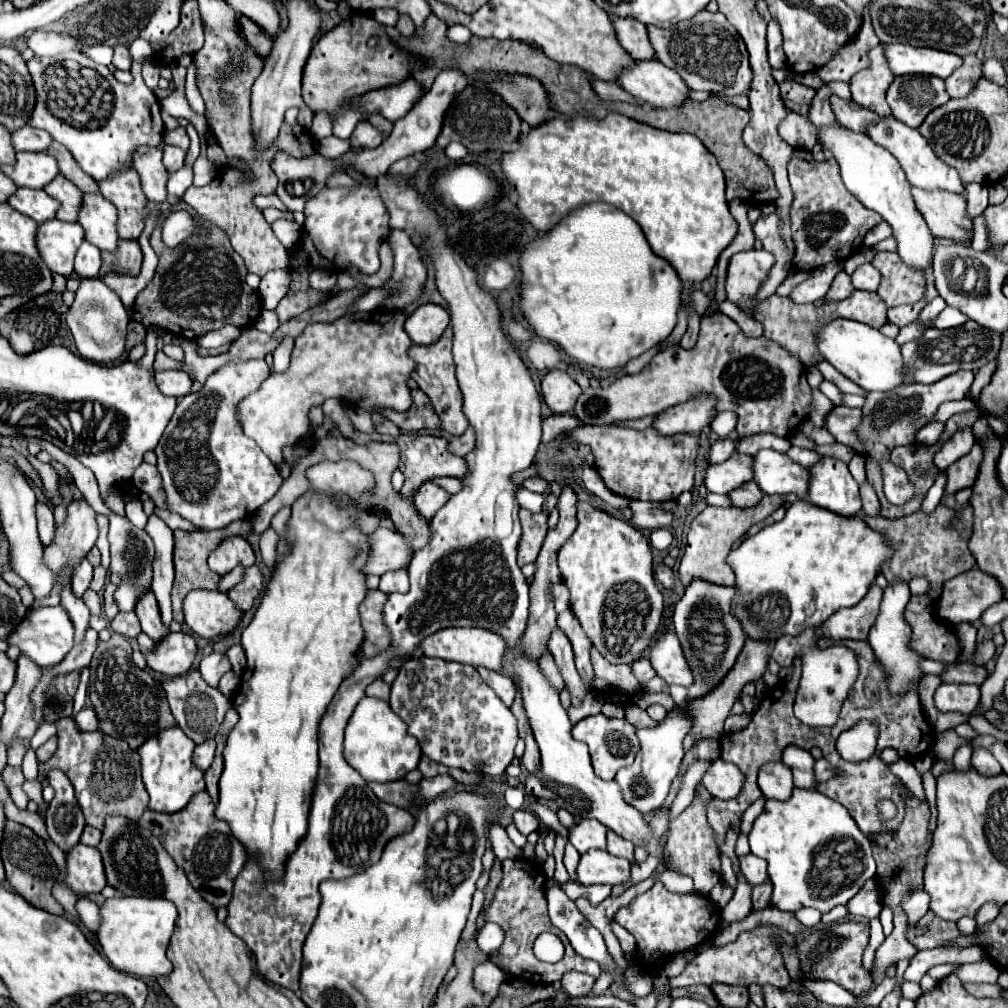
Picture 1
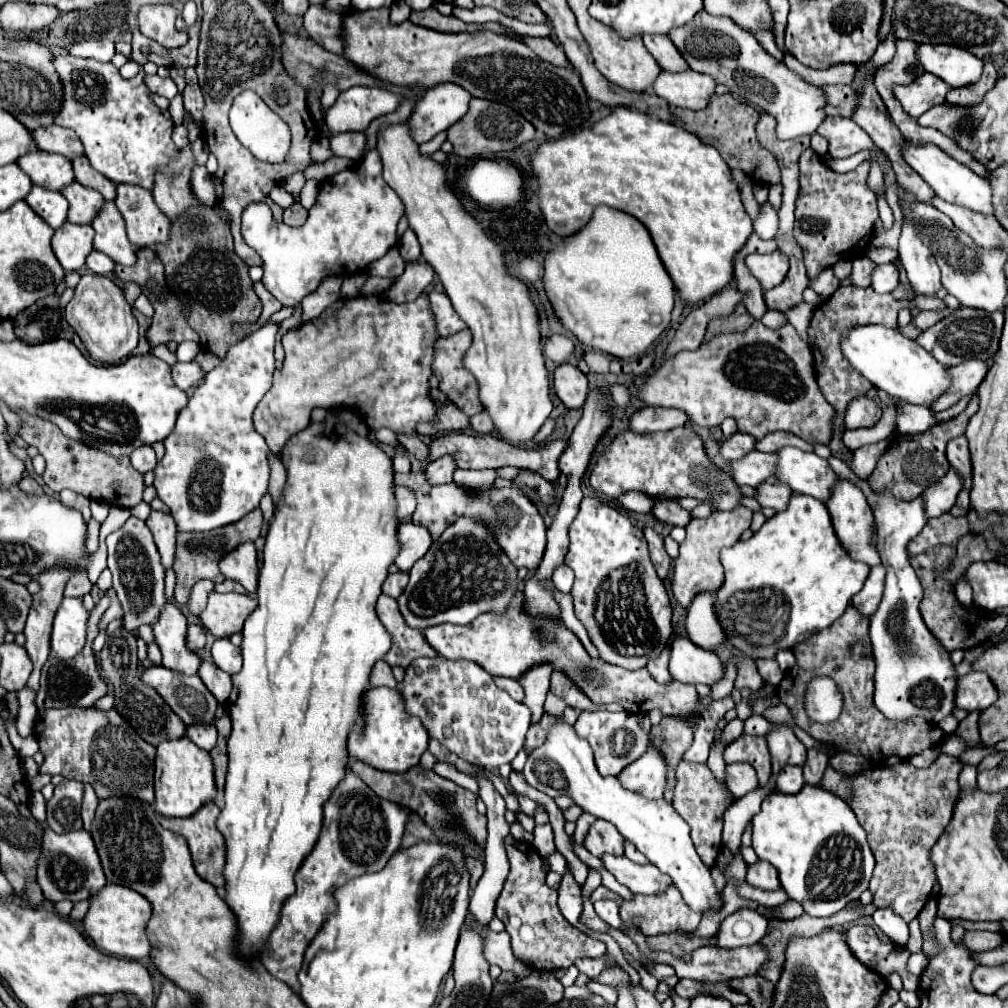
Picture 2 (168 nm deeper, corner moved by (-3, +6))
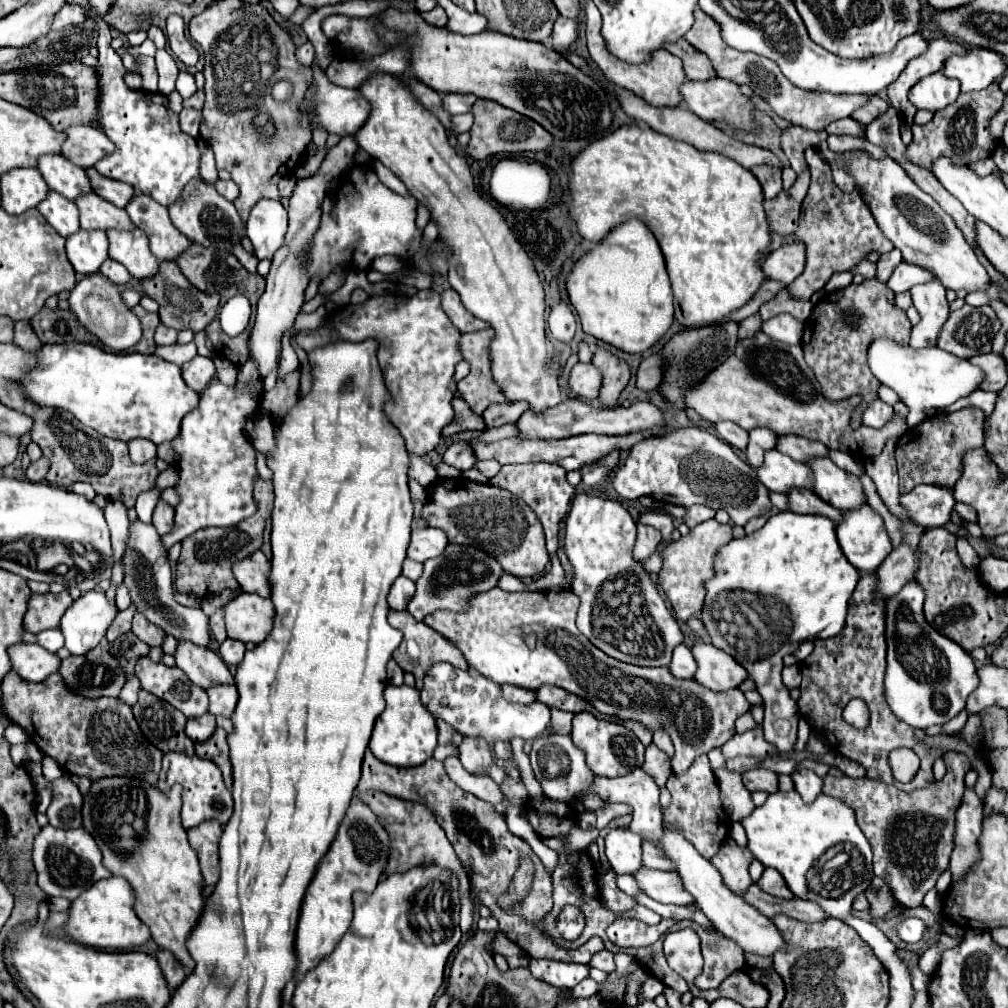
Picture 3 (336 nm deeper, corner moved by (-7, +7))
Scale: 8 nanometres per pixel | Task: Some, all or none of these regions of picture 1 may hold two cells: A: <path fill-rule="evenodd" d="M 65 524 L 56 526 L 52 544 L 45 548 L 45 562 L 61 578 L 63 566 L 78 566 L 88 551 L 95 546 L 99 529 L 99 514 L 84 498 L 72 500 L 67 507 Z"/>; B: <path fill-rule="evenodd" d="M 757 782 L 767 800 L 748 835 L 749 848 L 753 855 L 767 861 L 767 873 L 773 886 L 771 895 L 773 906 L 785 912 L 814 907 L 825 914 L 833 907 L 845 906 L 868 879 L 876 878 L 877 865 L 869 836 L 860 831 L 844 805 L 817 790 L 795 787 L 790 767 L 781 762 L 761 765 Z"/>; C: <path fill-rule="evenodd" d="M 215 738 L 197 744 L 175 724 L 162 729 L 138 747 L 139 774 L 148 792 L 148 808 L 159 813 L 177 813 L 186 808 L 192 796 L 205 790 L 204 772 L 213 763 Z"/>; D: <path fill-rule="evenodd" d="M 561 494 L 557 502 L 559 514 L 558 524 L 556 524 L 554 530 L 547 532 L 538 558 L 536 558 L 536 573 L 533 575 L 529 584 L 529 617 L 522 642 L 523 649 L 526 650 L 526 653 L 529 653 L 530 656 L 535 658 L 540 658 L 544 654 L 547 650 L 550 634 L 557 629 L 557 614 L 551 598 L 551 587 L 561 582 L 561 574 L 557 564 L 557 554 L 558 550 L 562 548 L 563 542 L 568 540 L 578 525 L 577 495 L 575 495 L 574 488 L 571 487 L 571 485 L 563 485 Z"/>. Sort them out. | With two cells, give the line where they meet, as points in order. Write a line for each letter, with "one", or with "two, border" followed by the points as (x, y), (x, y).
A: one
B: two, border (795, 787), (786, 799), (767, 799)
C: two, border (196, 743), (191, 754), (191, 762), (203, 772)
D: one

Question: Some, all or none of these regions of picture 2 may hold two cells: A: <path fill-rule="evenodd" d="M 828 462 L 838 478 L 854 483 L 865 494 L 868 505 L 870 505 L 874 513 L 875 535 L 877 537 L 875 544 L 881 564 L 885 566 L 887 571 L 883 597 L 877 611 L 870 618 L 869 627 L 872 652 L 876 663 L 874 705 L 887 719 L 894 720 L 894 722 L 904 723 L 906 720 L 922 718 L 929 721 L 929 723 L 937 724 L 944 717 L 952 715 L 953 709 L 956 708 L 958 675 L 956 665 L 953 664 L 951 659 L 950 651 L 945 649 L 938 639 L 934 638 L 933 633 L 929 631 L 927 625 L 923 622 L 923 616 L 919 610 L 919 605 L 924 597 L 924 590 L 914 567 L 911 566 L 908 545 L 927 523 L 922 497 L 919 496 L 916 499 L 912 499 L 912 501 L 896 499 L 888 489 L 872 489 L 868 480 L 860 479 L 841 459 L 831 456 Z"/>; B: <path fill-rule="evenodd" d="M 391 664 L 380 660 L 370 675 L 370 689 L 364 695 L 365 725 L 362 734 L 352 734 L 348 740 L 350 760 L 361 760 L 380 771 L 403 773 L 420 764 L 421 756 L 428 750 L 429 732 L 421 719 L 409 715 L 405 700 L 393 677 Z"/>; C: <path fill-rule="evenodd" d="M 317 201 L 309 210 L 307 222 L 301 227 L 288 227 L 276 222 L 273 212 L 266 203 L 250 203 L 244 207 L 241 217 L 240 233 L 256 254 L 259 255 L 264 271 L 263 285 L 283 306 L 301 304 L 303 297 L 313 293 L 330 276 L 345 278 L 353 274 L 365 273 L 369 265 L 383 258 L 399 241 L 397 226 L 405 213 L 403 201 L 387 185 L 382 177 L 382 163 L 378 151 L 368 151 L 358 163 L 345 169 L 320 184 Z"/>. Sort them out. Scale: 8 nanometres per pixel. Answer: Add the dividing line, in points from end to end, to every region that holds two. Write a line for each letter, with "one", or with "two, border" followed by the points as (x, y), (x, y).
A: one
B: two, border (371, 687), (382, 685), (391, 688), (398, 687)
C: one

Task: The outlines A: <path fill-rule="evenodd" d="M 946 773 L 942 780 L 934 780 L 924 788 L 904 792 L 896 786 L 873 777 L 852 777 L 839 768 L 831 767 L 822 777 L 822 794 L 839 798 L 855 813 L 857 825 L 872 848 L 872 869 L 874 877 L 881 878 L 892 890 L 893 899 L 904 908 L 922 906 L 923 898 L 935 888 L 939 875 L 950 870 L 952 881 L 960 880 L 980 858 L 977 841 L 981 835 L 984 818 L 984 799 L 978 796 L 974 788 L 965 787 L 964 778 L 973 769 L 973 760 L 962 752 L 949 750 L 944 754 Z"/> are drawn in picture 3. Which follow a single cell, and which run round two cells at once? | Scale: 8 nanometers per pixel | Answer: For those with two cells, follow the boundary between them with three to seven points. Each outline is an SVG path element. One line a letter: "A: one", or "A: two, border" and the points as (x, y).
A: two, border (965, 787), (955, 813), (954, 846), (950, 854), (948, 868)

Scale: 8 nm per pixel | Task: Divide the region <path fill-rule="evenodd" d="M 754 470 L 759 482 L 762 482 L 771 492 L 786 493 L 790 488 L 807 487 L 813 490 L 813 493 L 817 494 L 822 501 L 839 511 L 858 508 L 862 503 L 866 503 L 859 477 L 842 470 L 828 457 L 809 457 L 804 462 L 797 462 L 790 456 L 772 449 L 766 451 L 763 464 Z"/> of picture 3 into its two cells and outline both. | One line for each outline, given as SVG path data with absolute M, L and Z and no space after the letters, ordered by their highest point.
M776 449L766 451L763 464L754 470L759 482L771 492L786 493L794 487L812 487L812 474L806 464Z
M809 457L804 464L812 474L810 489L833 508L844 511L866 503L859 477L842 470L828 457Z

